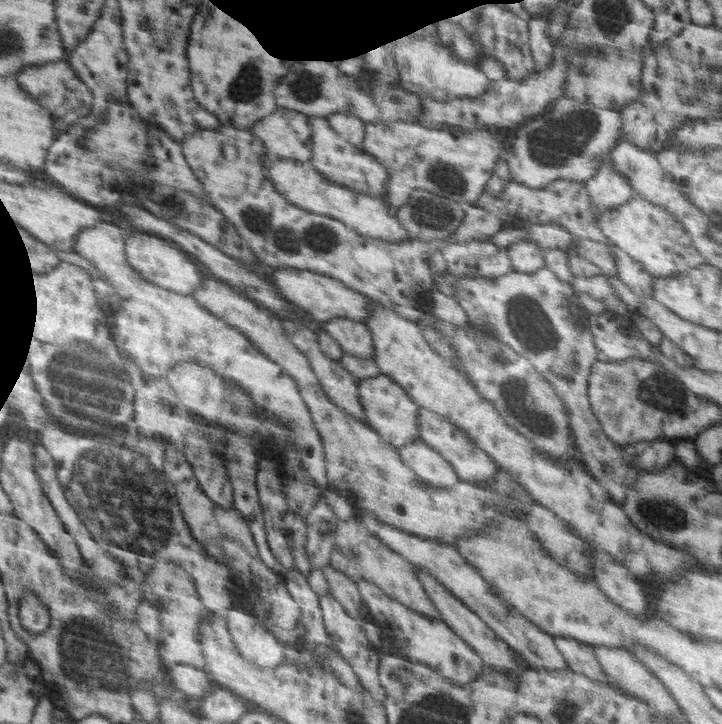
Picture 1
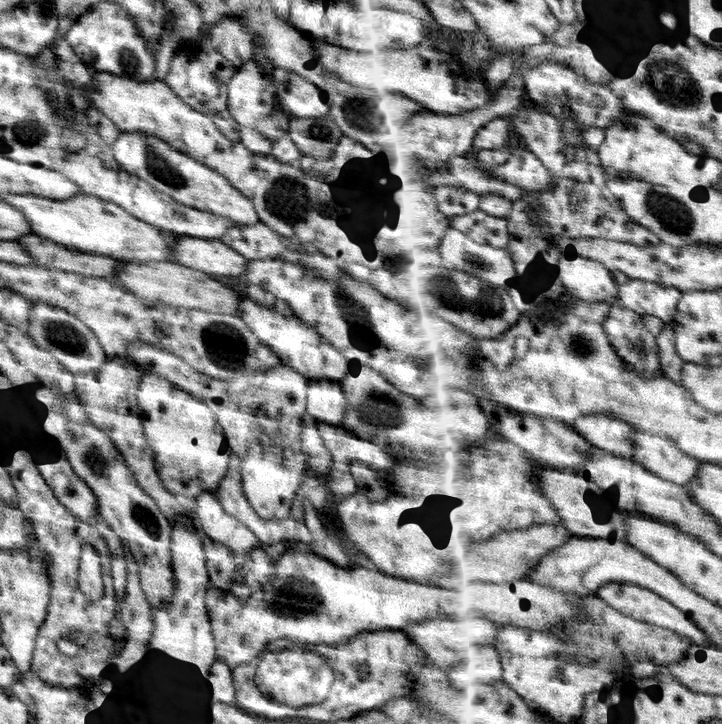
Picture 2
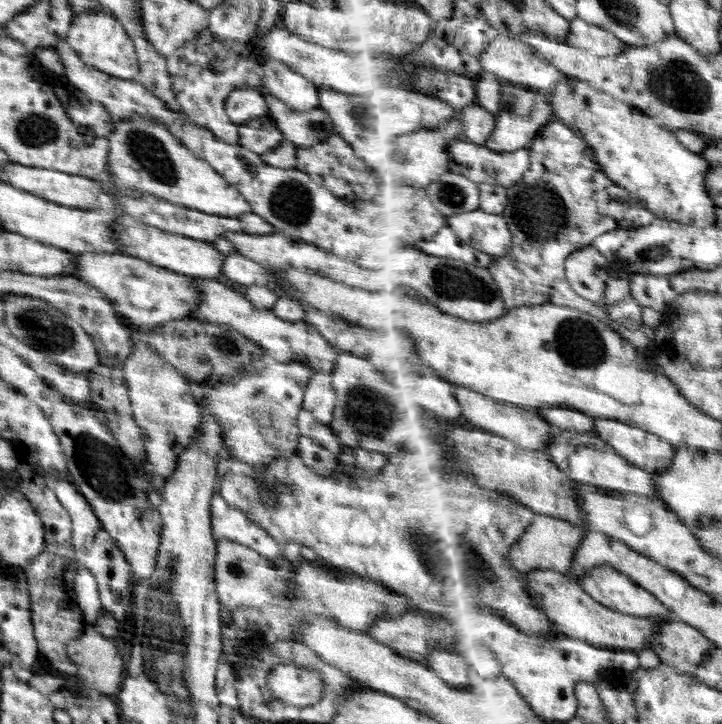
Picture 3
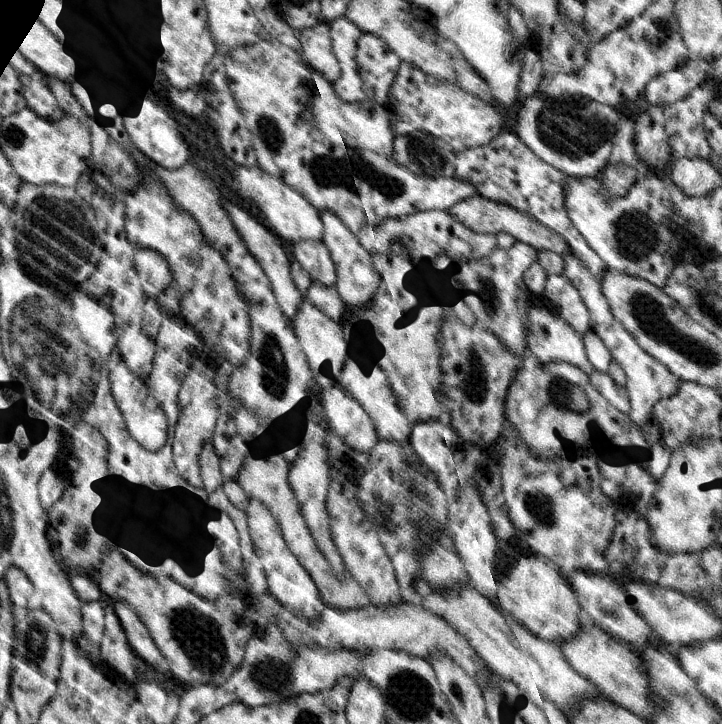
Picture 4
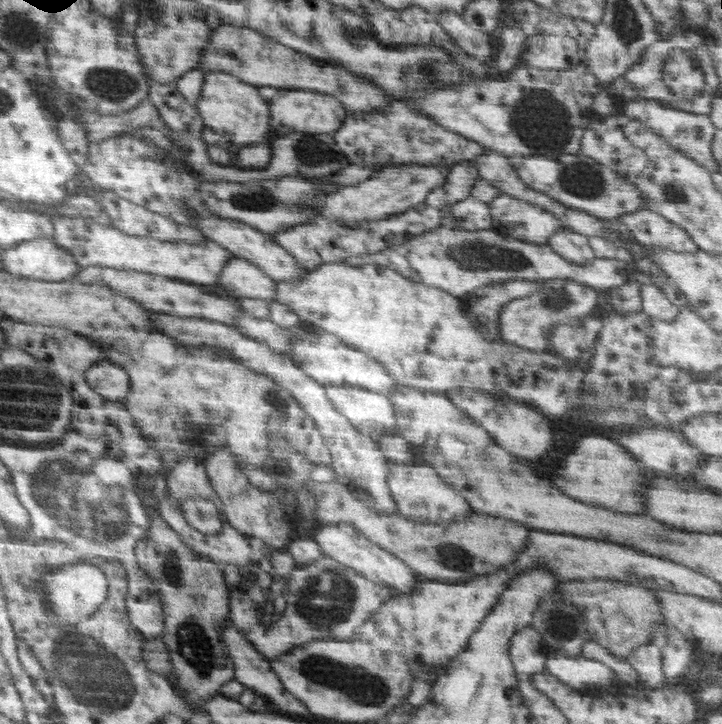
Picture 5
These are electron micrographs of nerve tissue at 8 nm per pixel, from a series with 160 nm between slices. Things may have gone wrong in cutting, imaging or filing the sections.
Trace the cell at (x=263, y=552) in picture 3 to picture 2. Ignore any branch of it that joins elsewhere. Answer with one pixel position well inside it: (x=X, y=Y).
(x=219, y=525)

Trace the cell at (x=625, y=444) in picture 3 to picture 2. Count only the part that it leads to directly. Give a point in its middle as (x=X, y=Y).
(x=661, y=458)

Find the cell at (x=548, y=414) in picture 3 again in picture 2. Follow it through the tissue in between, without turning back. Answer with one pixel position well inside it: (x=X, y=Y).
(x=613, y=436)

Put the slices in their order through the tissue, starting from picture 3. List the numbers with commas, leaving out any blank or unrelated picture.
3, 2, 5, 4, 1

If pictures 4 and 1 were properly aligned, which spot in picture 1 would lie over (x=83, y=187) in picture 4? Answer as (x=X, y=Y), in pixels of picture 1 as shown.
(x=95, y=330)

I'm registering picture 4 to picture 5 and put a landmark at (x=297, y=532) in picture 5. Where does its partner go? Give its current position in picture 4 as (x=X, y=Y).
(x=225, y=489)

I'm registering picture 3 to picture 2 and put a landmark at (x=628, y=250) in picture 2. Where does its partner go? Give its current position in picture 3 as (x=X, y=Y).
(x=627, y=247)

